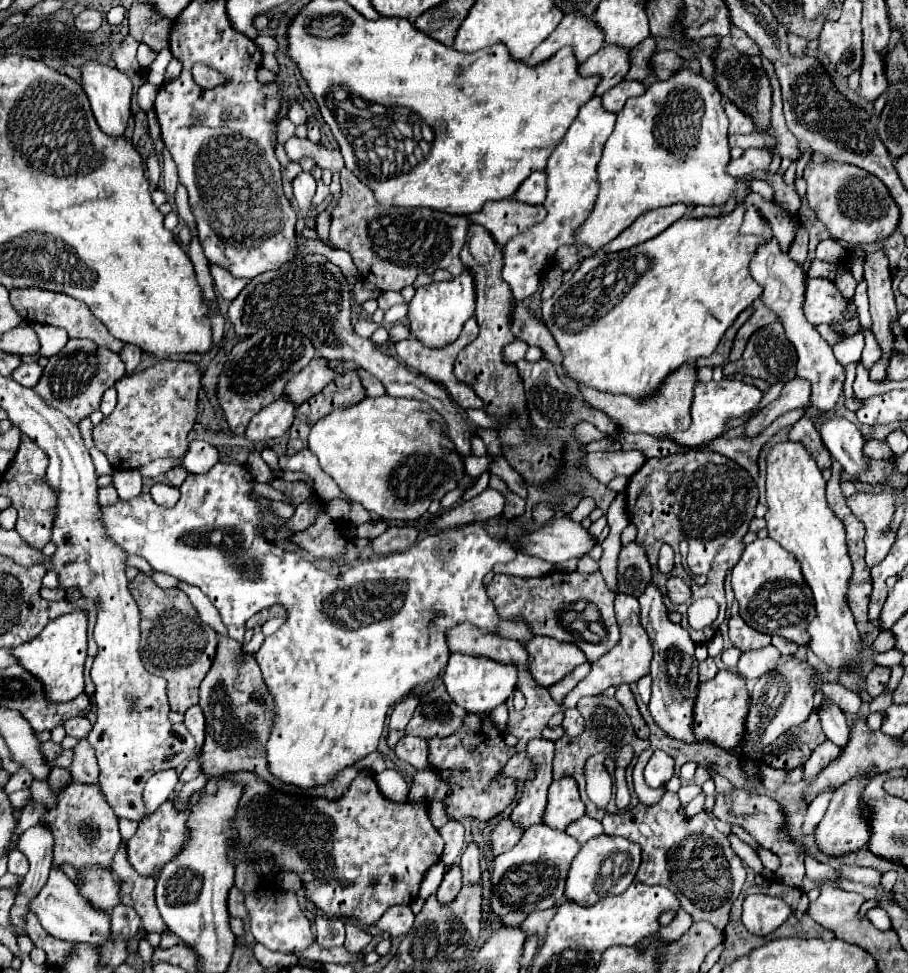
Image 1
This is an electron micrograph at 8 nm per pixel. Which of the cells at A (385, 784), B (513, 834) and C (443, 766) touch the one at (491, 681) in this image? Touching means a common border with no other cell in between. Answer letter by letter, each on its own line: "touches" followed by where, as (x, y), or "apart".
A: apart
B: apart
C: touches (477, 713)

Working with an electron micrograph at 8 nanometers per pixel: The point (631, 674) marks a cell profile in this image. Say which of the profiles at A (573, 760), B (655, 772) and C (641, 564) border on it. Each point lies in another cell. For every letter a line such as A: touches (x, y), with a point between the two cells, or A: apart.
A: touches (586, 696)
B: apart
C: touches (628, 594)

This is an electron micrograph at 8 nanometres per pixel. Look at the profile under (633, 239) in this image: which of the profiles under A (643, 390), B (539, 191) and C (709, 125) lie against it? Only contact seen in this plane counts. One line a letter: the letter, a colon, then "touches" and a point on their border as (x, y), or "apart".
A: touches (644, 241)
B: apart
C: touches (638, 217)

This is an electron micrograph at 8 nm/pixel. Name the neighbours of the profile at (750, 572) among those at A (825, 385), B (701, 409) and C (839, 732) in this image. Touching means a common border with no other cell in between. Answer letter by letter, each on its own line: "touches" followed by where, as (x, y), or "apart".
A: apart
B: apart
C: apart

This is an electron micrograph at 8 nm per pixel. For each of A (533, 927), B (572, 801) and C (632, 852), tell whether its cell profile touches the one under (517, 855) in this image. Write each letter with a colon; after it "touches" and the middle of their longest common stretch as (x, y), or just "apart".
A: touches (542, 909)
B: touches (552, 827)
C: touches (568, 872)

